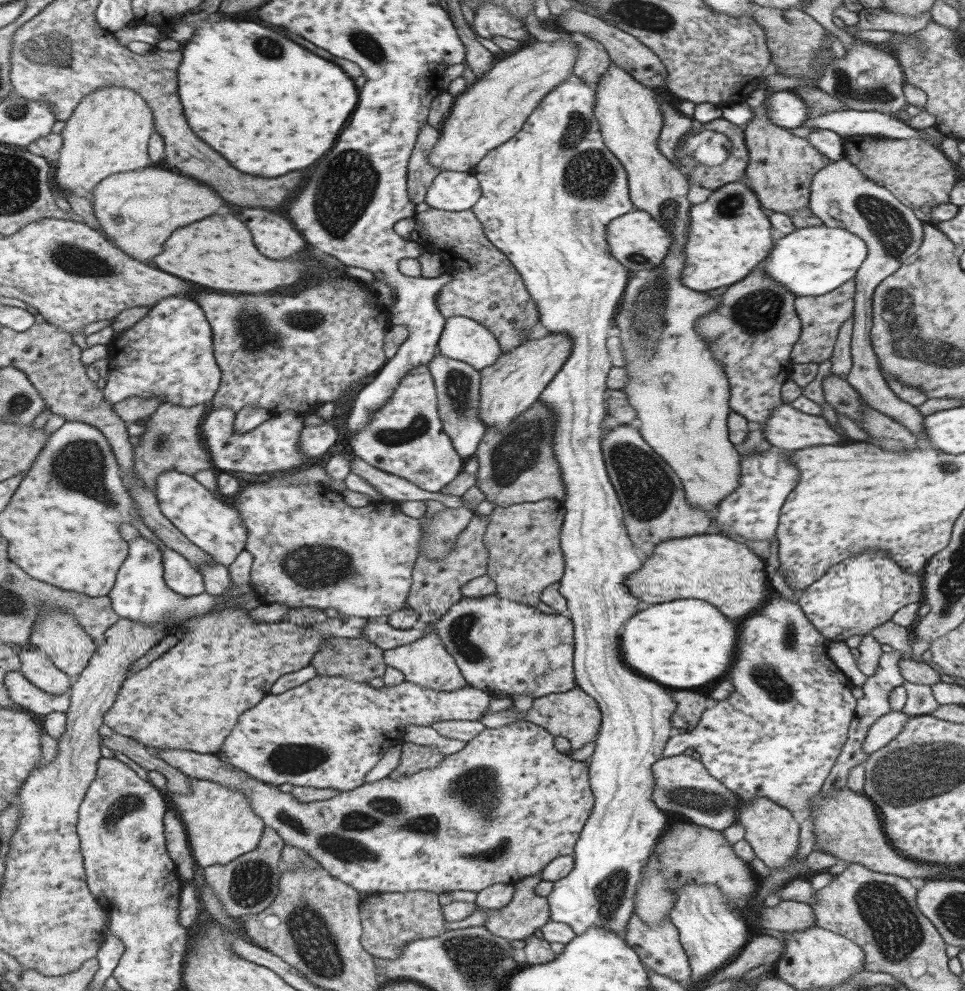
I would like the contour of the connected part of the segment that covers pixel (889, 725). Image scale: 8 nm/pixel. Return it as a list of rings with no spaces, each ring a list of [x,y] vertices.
[[[887,712],[883,716],[879,716],[869,728],[867,734],[863,738],[861,749],[863,753],[871,754],[873,751],[879,750],[903,730],[903,724],[909,720],[909,715],[903,712]]]

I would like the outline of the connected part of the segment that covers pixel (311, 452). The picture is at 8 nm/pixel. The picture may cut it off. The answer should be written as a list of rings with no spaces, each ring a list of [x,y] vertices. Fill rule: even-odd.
[[[325,421],[319,425],[304,427],[299,432],[299,451],[310,457],[319,456],[327,452],[337,438],[339,434],[335,428]]]

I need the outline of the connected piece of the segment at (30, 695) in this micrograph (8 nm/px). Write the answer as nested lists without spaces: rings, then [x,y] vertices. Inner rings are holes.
[[[19,671],[7,672],[3,676],[3,685],[11,701],[36,717],[49,714],[49,712],[64,713],[69,706],[67,694],[61,694],[61,696],[47,694],[33,686]]]

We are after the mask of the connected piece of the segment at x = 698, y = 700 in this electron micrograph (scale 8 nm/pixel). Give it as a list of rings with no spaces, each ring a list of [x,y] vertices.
[[[671,692],[673,701],[677,703],[669,724],[674,730],[678,728],[685,728],[687,731],[691,730],[699,720],[701,713],[708,709],[708,707],[715,706],[715,699],[707,697],[705,692]]]

